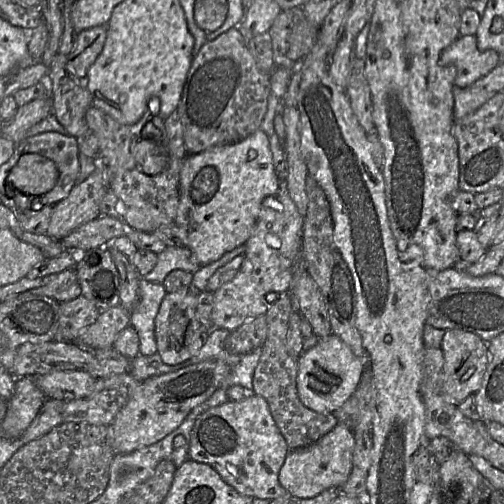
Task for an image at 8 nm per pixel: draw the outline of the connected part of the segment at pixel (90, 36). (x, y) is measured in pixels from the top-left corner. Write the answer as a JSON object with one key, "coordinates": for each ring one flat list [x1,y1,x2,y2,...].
{"coordinates":[[97,26,76,35,74,48,67,56,74,74,84,80,90,67,100,55,107,36,107,26]]}

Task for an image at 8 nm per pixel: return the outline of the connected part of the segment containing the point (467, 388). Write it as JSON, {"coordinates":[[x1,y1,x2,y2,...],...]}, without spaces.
{"coordinates":[[450,329,443,336,441,349,444,357,444,390,452,402,459,405,468,395,475,394,481,386,488,361,487,343,472,332]]}

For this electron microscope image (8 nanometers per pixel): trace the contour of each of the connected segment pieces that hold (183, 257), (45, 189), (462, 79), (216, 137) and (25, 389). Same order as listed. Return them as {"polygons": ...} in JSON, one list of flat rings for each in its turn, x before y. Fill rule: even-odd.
{"polygons":[[[167,246,158,254,154,269,142,278,152,283,163,283,167,275,174,270,194,273,199,268,199,263,188,247]],[[23,155,8,175,8,181,17,194,39,198,50,192,57,183,59,171,55,163,40,155]],[[460,35,442,53,440,64,453,64,456,67,454,86,464,88,487,75,502,59,493,49,480,51,476,35]],[[239,27,207,41,192,61,177,108,188,155,241,142,260,129,270,93,270,74,259,69]],[[33,376,16,378,15,394,8,401,1,423,4,436,19,438,38,415,45,400,45,394,36,385]]]}

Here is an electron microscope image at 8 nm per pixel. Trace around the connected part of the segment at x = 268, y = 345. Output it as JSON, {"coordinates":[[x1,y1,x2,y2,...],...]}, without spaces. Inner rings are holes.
{"coordinates":[[288,291,279,294,266,312,267,339,253,376,252,393,262,396,268,403,271,415,286,440,290,450,307,447,330,432,338,423,333,413,319,413,307,408,301,402,297,390,298,359,287,349,287,332,292,311]]}

